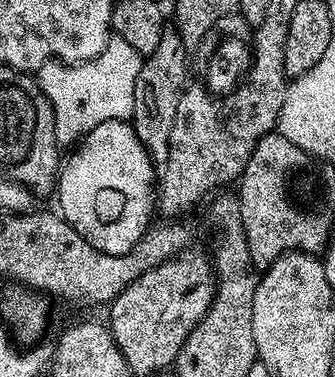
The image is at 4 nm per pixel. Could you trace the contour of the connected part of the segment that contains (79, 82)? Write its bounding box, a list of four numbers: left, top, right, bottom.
[52,37,143,141]

